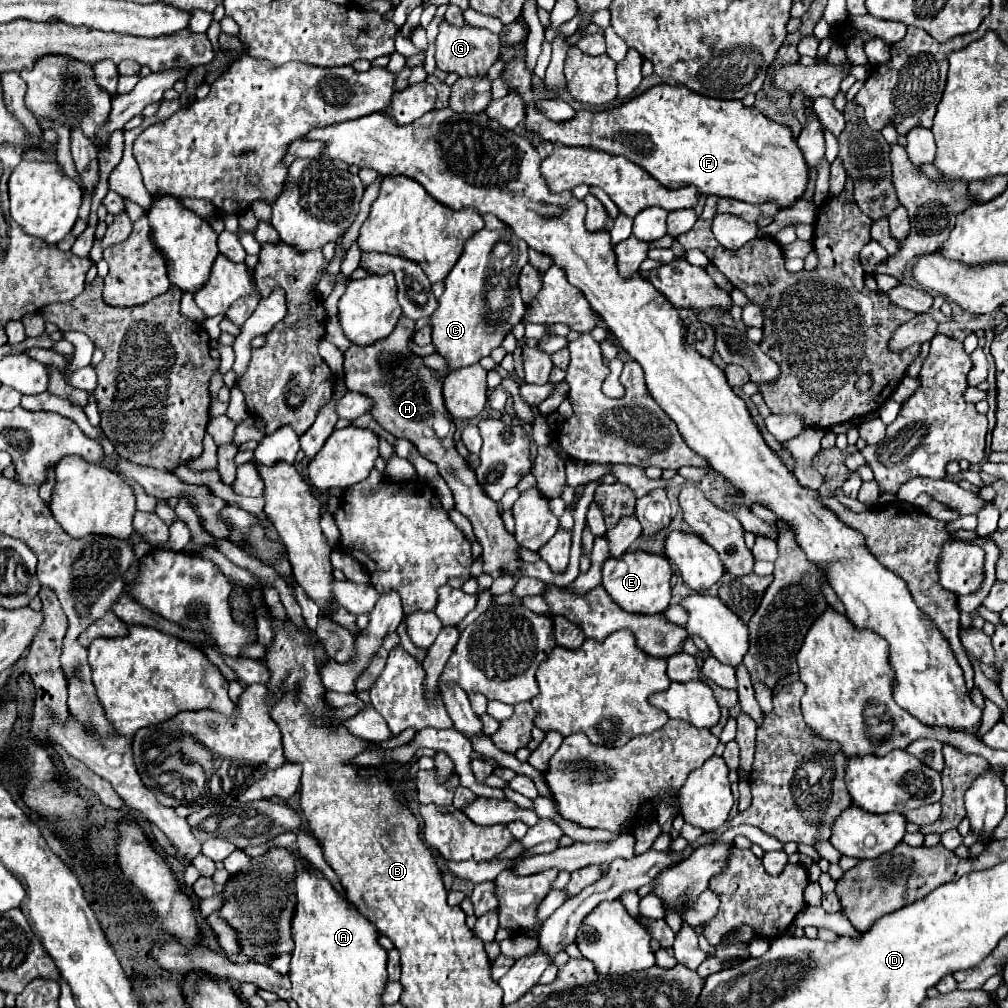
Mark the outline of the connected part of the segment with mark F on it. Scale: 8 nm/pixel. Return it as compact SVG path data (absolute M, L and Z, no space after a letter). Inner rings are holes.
M526 38L510 50L502 48L499 59L508 61L510 88L524 98L526 128L538 132L544 140L620 154L640 164L666 188L696 186L702 194L728 196L750 204L774 200L778 206L794 204L806 190L808 166L788 126L768 120L760 110L746 108L740 100L708 98L684 84L652 86L644 94L602 112L578 110L574 120L546 120L536 112L533 102L533 74L526 70L525 42Z

